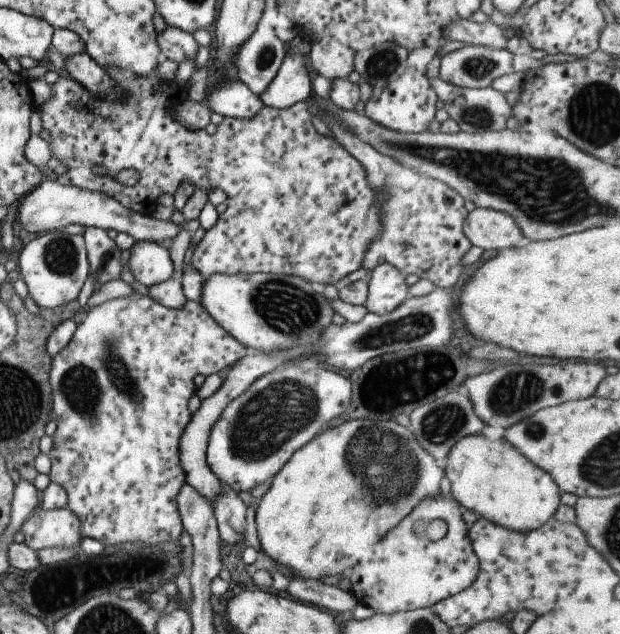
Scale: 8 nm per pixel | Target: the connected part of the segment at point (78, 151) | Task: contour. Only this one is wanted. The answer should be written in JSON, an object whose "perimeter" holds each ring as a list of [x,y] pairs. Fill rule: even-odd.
{"perimeter":[[[105,66],[103,69],[109,74],[109,77],[116,82],[118,89],[122,96],[115,96],[114,98],[102,98],[100,95],[95,95],[90,92],[86,87],[77,83],[71,76],[67,75],[65,68],[58,69],[59,78],[57,81],[50,85],[51,97],[47,99],[38,107],[39,115],[41,118],[42,129],[49,131],[51,135],[50,150],[51,155],[55,159],[59,159],[65,167],[67,172],[57,176],[57,181],[64,186],[73,186],[82,190],[89,190],[92,192],[99,192],[118,202],[127,210],[140,213],[144,216],[151,215],[152,211],[157,207],[158,199],[163,194],[171,194],[172,196],[177,191],[177,188],[183,182],[191,182],[196,188],[205,190],[209,193],[211,190],[220,189],[227,194],[227,210],[222,213],[217,220],[217,223],[206,231],[202,239],[197,242],[197,248],[190,263],[193,267],[201,273],[204,281],[210,275],[220,274],[254,274],[263,272],[266,274],[285,274],[288,276],[297,276],[301,279],[313,282],[319,286],[325,284],[335,284],[339,279],[357,271],[362,267],[362,261],[367,251],[368,245],[372,239],[377,237],[381,231],[382,223],[378,218],[378,207],[382,204],[384,196],[377,194],[374,189],[367,183],[366,171],[360,161],[357,161],[353,155],[350,154],[344,147],[339,145],[333,139],[325,137],[317,132],[313,127],[311,119],[313,119],[314,112],[309,101],[297,102],[295,105],[287,109],[278,110],[272,107],[263,106],[254,117],[249,119],[237,119],[224,117],[223,121],[217,126],[217,130],[213,135],[203,130],[190,130],[183,127],[174,118],[174,110],[179,103],[183,103],[187,97],[186,91],[187,83],[181,83],[173,76],[169,81],[163,79],[158,74],[157,69],[151,70],[148,74],[137,75],[132,71],[127,71],[125,68],[117,66]],[[99,165],[105,169],[105,174],[95,173],[93,167]],[[123,169],[135,169],[139,173],[139,180],[135,185],[127,186],[117,182],[115,175]]]}

